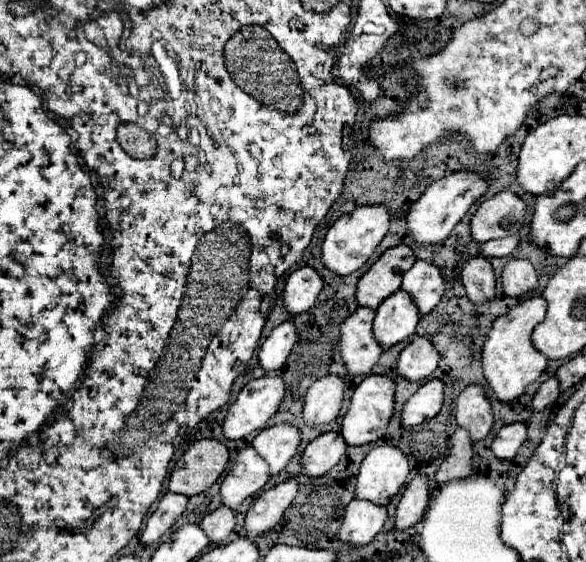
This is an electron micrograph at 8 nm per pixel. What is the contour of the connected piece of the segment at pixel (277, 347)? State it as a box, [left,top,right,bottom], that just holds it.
[258,321,296,373]

